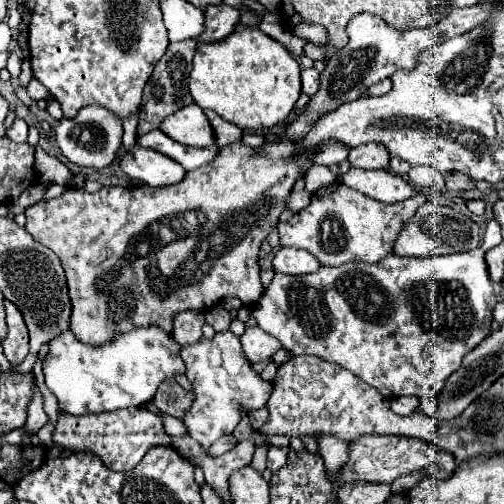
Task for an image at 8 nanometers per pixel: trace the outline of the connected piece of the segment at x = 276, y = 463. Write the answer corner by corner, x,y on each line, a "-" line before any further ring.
269,446
269,452
267,452
267,468
271,472
277,472
287,462
287,455
289,453
289,447

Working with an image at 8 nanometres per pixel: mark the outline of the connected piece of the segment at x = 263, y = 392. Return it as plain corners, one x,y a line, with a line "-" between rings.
227,330
215,334
211,340
201,338
195,344
181,346
181,360
185,364
185,376
193,386
193,404
181,418
187,434
195,438
201,446
211,446
221,436
227,436
241,422
241,412
251,412
263,408
271,396
273,384
263,380
259,372
253,370
251,362
241,350
239,338

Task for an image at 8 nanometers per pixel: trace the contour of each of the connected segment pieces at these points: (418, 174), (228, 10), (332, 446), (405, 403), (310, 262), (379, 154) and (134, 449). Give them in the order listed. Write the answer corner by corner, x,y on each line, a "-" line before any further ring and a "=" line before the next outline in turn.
413,166
409,172
409,182
419,188
419,190
429,190
429,188
435,188
439,192
445,190
445,182
443,182
443,176
439,170
433,170
429,166
=
215,4
205,10
205,32
197,38
199,42
217,42
229,36
239,24
241,12
227,4
=
319,436
319,454
325,460
325,468
333,474
347,462
347,444
335,436
=
403,396
403,398
393,398
391,400
391,410
399,416
407,416
411,412
415,412
419,406
419,400
413,396
=
279,248
273,258
273,270
281,274
311,274
319,270
319,260
307,250
=
361,144
359,148
349,150
349,162
353,168
363,168
363,170
379,170
387,168
389,164
389,154
387,148
381,144
=
141,406
87,416
71,416
61,412
51,438
53,442
67,442
67,448
73,452
85,450
97,454
103,464
115,472
127,472
135,468
151,446
171,446
171,438
165,434
159,416

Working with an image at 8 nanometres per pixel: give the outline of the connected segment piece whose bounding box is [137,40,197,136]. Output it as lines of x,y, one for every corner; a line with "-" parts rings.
183,40
183,42
171,42
167,46
167,52
163,54
163,58
155,64
155,70
149,78
149,82
145,84
145,92
143,92
143,106
141,106
141,124
137,126
137,136
159,128
159,124
163,122
165,116
177,112
183,106
193,104
193,98
189,94
187,88
187,80
189,80
189,72
191,72
191,60
195,54
197,42
195,40

